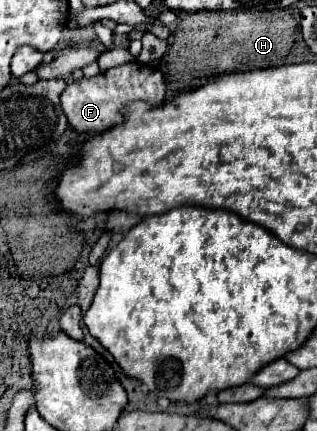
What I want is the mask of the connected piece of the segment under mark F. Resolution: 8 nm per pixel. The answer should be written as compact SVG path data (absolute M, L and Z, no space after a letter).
M126 63L114 69L108 69L92 79L80 79L70 83L64 93L62 93L62 109L64 115L68 117L68 123L78 131L78 133L104 133L116 125L122 123L124 119L124 107L134 103L134 101L146 101L154 107L158 107L164 101L164 77L158 69L142 65L142 63Z

